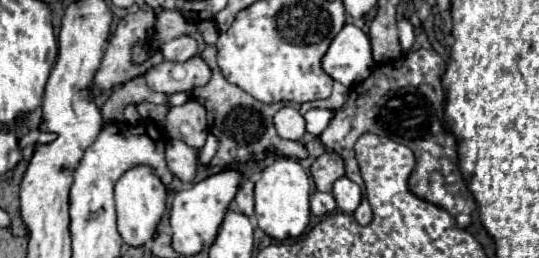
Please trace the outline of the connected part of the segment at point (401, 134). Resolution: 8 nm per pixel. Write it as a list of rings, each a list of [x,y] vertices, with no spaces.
[[[383,67],[373,69],[373,73],[365,81],[351,87],[349,99],[345,101],[345,105],[335,111],[333,121],[319,135],[319,139],[323,141],[323,145],[327,149],[331,149],[343,157],[347,177],[351,181],[355,181],[362,189],[363,201],[357,207],[357,211],[353,213],[359,225],[369,225],[373,219],[373,213],[371,213],[371,207],[369,207],[369,201],[365,195],[365,185],[359,177],[359,165],[357,165],[355,151],[353,151],[355,141],[363,133],[387,135],[389,139],[401,141],[403,145],[411,147],[411,151],[417,157],[417,167],[409,175],[411,193],[415,193],[417,197],[421,197],[433,205],[447,209],[457,219],[461,229],[467,229],[471,225],[471,213],[475,211],[477,205],[475,205],[475,199],[473,199],[467,183],[463,181],[459,165],[457,165],[459,155],[457,155],[455,135],[443,125],[433,103],[419,89],[415,89],[411,85],[403,87],[403,85],[397,85],[395,81],[389,81],[389,77],[385,77],[385,73],[383,73]]]

